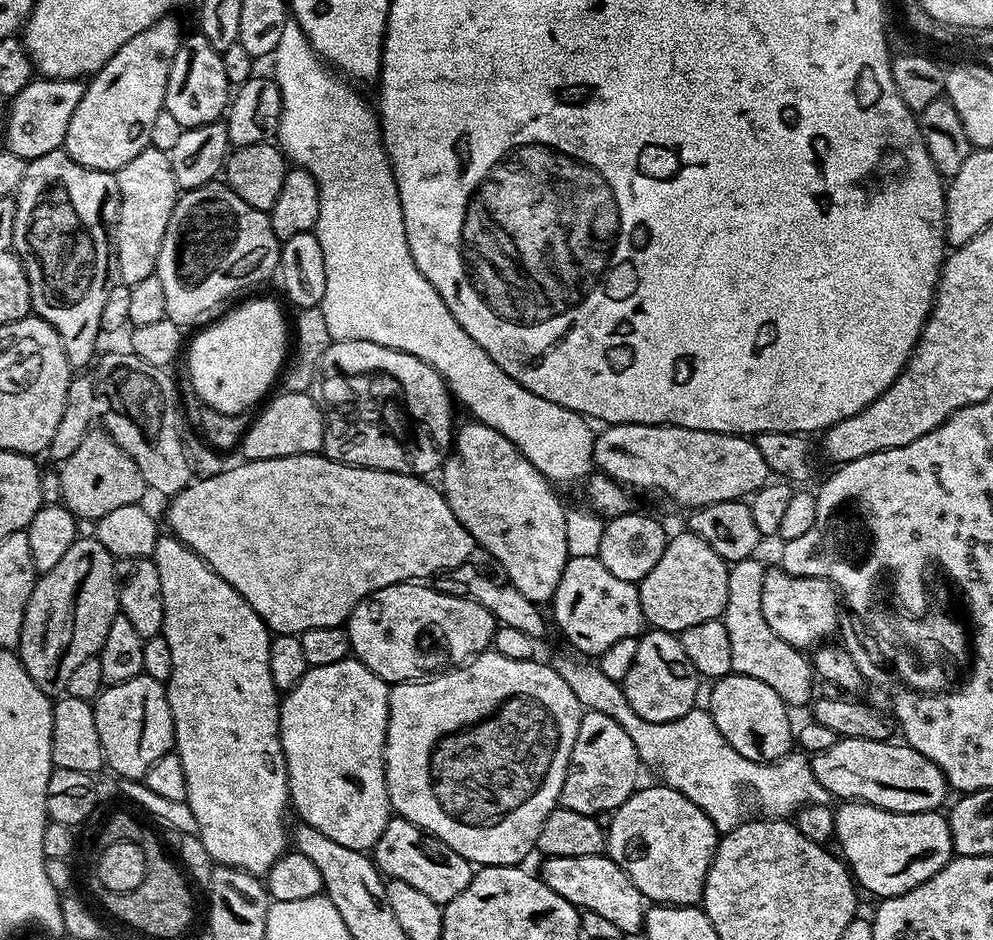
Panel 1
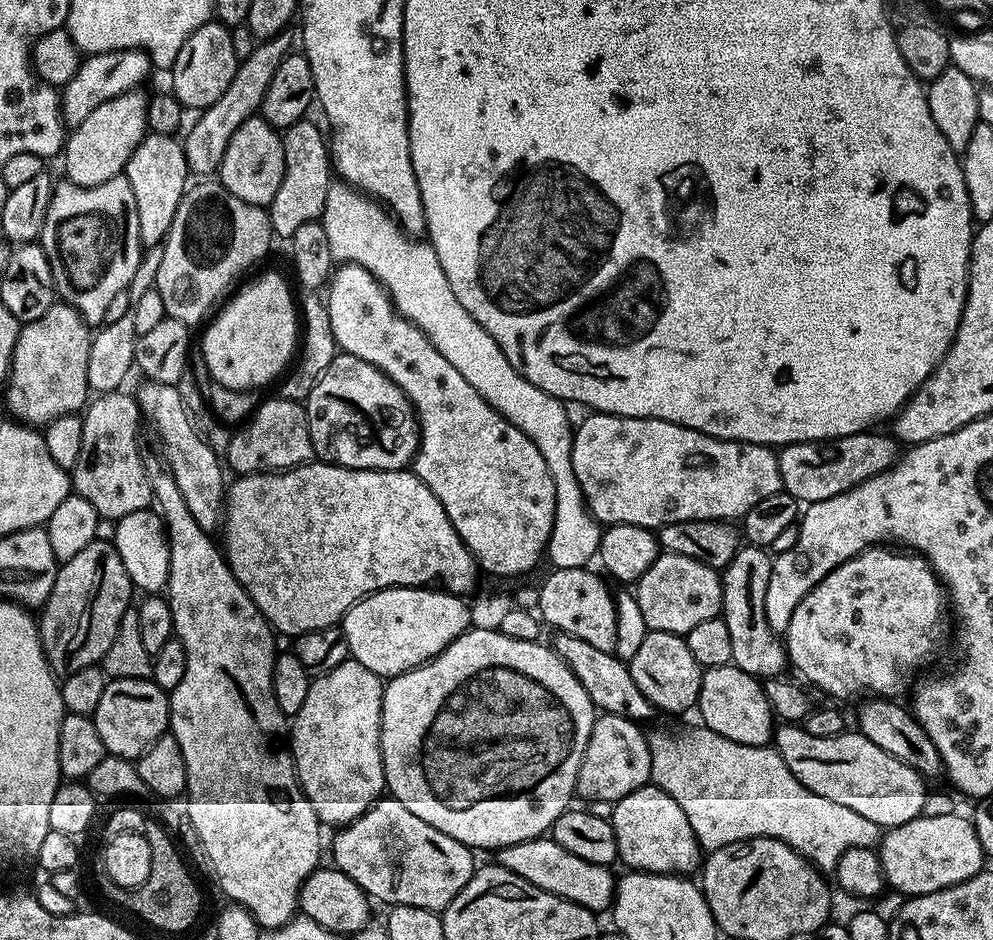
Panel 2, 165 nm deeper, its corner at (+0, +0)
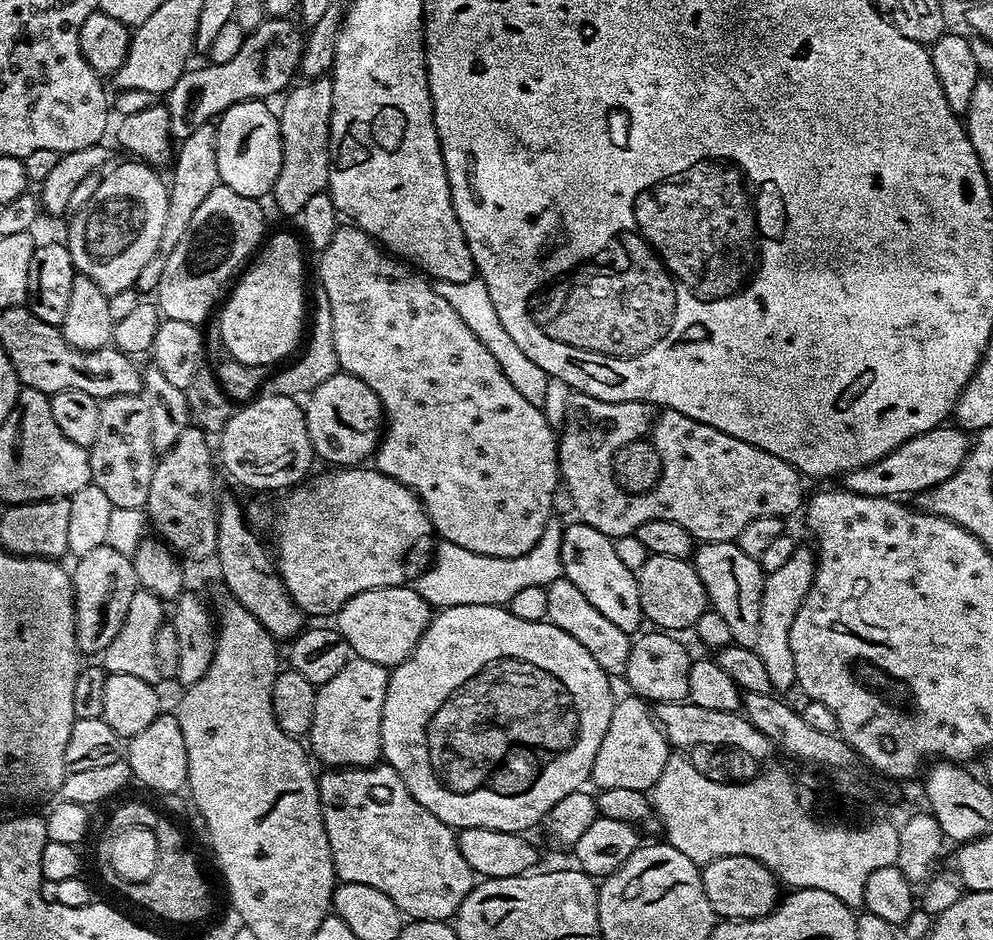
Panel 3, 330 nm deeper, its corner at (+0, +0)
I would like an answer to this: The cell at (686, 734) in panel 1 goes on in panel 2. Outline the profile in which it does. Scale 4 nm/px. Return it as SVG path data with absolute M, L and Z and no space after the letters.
M660 728L657 732L649 731L648 749L650 750L651 783L670 794L678 806L682 806L682 814L690 818L690 826L696 835L701 849L705 853L716 852L722 846L733 844L739 840L753 840L759 836L780 840L790 845L798 855L804 857L817 870L835 869L838 858L851 848L875 849L880 843L882 829L870 818L862 818L862 814L850 810L847 806L838 806L838 802L830 802L830 798L822 798L822 794L814 794L790 774L790 766L780 753L772 746L742 746L738 742L730 742L730 738L722 738L710 729L680 728L677 732L667 732Z

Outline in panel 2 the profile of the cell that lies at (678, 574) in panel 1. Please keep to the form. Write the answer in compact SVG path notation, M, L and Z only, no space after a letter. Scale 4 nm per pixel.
M661 551L650 570L646 570L646 574L635 581L634 595L638 607L642 609L642 618L646 618L648 629L687 637L694 626L710 622L721 615L724 581L717 569L702 562L694 562L694 558L686 558L686 554Z

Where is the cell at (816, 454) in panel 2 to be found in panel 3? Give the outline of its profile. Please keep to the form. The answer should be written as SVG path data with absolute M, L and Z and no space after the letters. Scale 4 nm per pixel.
M941 426L926 434L910 438L878 462L867 464L842 477L843 487L854 494L867 496L890 496L893 498L916 498L921 492L929 492L934 486L946 482L962 466L968 457L970 436L959 426Z

